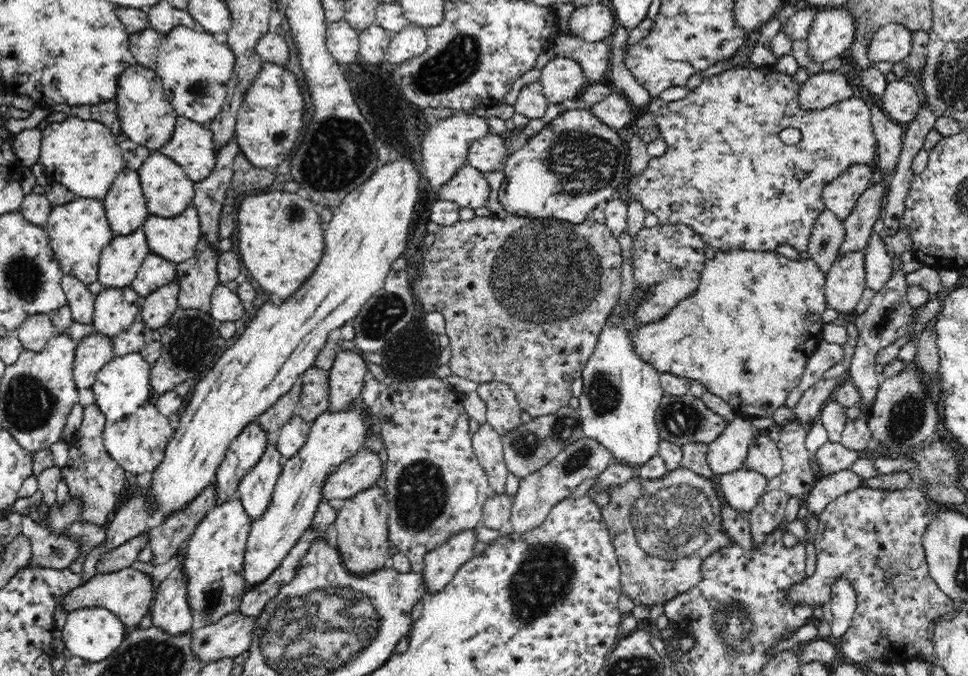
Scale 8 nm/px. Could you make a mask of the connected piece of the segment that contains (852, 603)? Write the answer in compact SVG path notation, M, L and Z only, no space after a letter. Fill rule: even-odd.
M837 578L831 589L828 607L832 618L829 622L832 639L838 641L849 630L857 608L857 597L848 580Z

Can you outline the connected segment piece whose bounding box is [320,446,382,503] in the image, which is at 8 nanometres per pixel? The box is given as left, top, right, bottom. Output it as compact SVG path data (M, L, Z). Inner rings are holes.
M363 446L353 457L336 468L322 486L320 502L341 503L374 486L382 476L382 460L378 453Z

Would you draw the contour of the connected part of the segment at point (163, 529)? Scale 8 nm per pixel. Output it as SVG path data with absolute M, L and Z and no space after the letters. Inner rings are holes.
M215 481L211 482L211 485L206 487L200 494L194 497L185 507L170 513L167 517L164 517L158 526L149 530L148 546L154 553L154 560L149 563L152 565L162 565L173 559L174 555L178 551L184 548L184 544L189 540L190 536L194 532L197 524L207 515L207 512L215 507Z

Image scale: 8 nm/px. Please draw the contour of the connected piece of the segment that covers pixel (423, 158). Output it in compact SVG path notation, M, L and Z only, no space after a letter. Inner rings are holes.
M456 112L445 120L432 121L427 133L420 142L420 165L426 170L426 176L433 189L444 186L460 170L467 165L470 146L489 131L484 117L474 114Z

